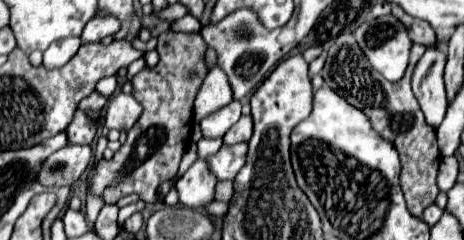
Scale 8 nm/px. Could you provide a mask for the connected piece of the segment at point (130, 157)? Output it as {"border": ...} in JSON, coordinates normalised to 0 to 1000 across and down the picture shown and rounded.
{"border":[[[360,133],[343,150],[351,183],[351,242],[321,292],[304,292],[287,333],[287,400],[308,442],[308,467],[291,525],[274,550],[269,600],[244,642],[239,667],[213,667],[192,725],[192,792],[218,817],[226,850],[252,850],[274,808],[295,808],[317,850],[343,842],[343,775],[369,750],[394,650],[394,525],[399,525],[399,625],[412,575],[416,408],[442,325],[438,217],[446,200],[433,142],[381,142]]]}

